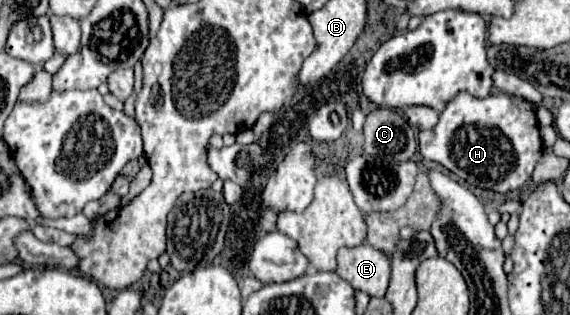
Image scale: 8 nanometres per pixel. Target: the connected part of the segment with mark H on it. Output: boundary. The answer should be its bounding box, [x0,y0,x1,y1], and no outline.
[418,93,544,195]

